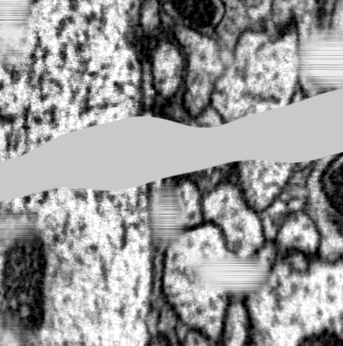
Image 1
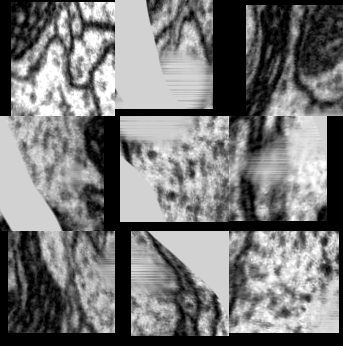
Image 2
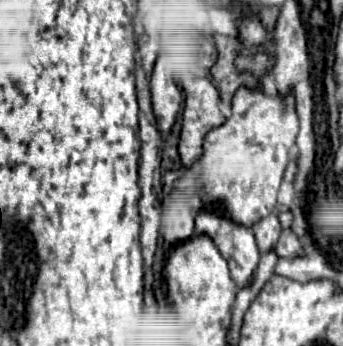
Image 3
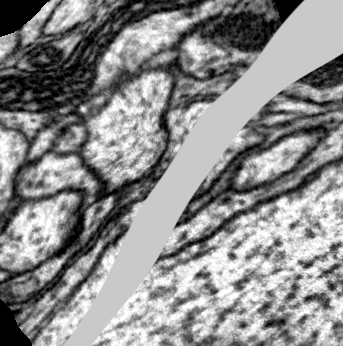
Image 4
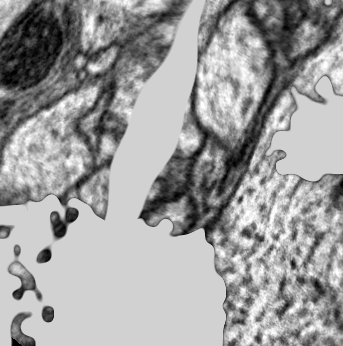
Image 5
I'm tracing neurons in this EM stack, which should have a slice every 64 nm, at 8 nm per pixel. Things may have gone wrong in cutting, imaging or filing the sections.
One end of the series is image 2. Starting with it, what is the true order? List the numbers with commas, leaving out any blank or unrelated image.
2, 4, 3, 1, 5

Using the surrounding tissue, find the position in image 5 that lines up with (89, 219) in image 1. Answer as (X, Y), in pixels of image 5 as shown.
(284, 192)

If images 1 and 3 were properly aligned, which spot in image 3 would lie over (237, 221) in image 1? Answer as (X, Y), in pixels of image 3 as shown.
(231, 231)

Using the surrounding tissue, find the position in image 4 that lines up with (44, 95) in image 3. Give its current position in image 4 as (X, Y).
(325, 269)

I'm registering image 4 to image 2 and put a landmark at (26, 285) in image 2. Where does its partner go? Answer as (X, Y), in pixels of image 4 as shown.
(71, 61)

